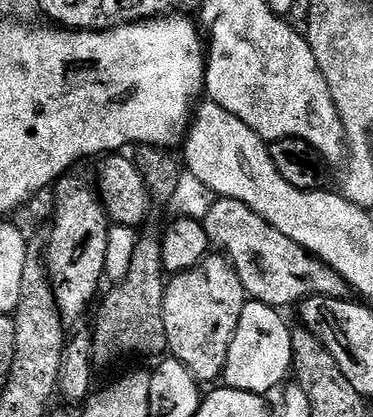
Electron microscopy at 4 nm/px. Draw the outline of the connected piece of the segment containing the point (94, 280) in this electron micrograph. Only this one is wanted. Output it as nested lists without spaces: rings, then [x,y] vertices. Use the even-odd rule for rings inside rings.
[[[76,173],[61,175],[54,184],[56,211],[50,220],[52,228],[48,231],[48,247],[46,243],[46,262],[48,274],[52,277],[54,297],[60,316],[68,325],[78,322],[84,315],[84,307],[91,308],[101,294],[100,282],[108,267],[110,228],[109,217],[93,180],[89,176],[87,179],[84,175],[72,174]]]

